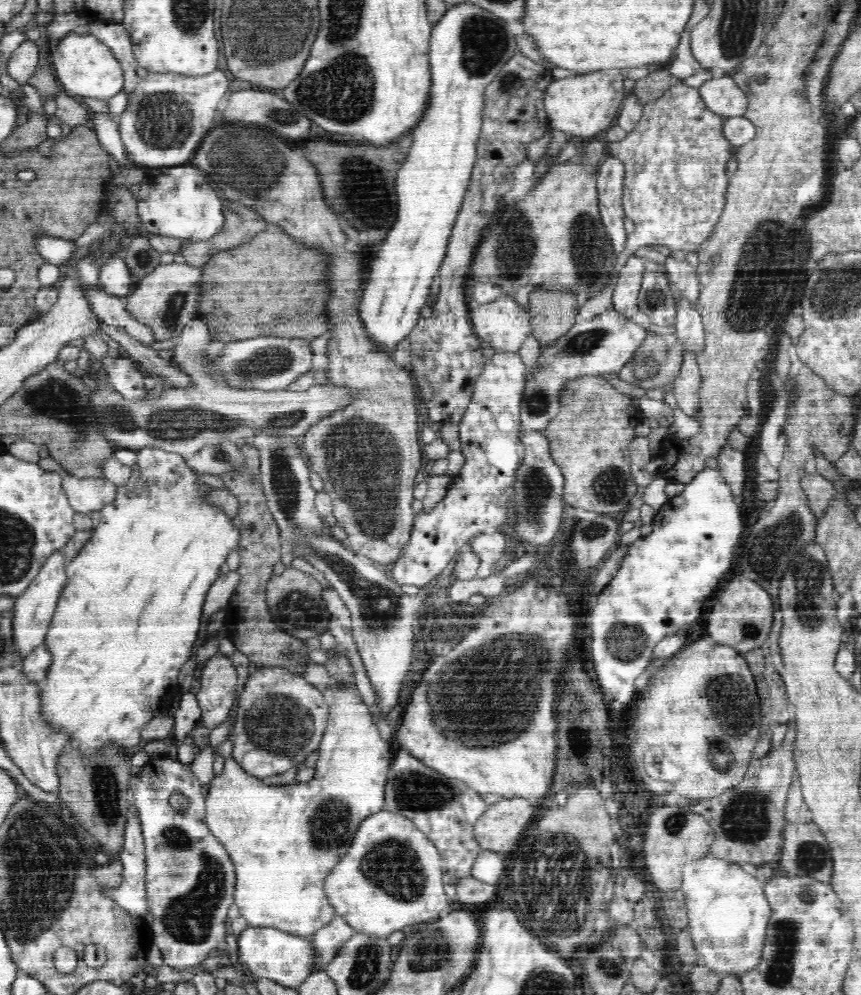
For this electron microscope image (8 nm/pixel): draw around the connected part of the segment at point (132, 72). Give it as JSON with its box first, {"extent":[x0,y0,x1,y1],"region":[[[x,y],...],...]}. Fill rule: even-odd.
{"extent":[90,21,140,94],"region":[[[96,21],[90,23],[90,32],[94,37],[107,44],[113,55],[121,61],[125,73],[124,91],[129,94],[138,86],[140,78],[136,75],[137,60],[134,58],[133,44],[121,23]]]}

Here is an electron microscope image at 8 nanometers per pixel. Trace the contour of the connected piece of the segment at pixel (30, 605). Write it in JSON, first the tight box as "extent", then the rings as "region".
{"extent":[12,550,68,658],"region":[[[55,550],[54,553],[50,554],[50,558],[44,562],[32,584],[15,600],[14,616],[12,616],[13,640],[18,651],[20,651],[20,655],[24,655],[24,658],[34,652],[34,648],[38,648],[38,645],[44,642],[51,626],[57,602],[67,581],[65,571],[67,560],[68,558],[64,555],[63,550]]]}

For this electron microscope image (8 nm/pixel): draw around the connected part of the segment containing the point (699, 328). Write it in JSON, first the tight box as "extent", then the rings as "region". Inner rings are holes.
{"extent":[676,297,705,356],"region":[[[682,297],[676,306],[676,336],[683,345],[684,350],[690,351],[697,356],[697,352],[702,350],[705,338],[705,329],[701,314],[696,307],[692,307]]]}

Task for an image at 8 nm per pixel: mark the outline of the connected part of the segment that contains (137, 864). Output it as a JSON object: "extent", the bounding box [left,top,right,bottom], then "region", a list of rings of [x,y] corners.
{"extent":[105,802,148,919],"region":[[[132,802],[126,824],[125,843],[116,864],[123,867],[122,886],[105,893],[128,912],[145,919],[148,912],[145,888],[145,844],[140,819]]]}

